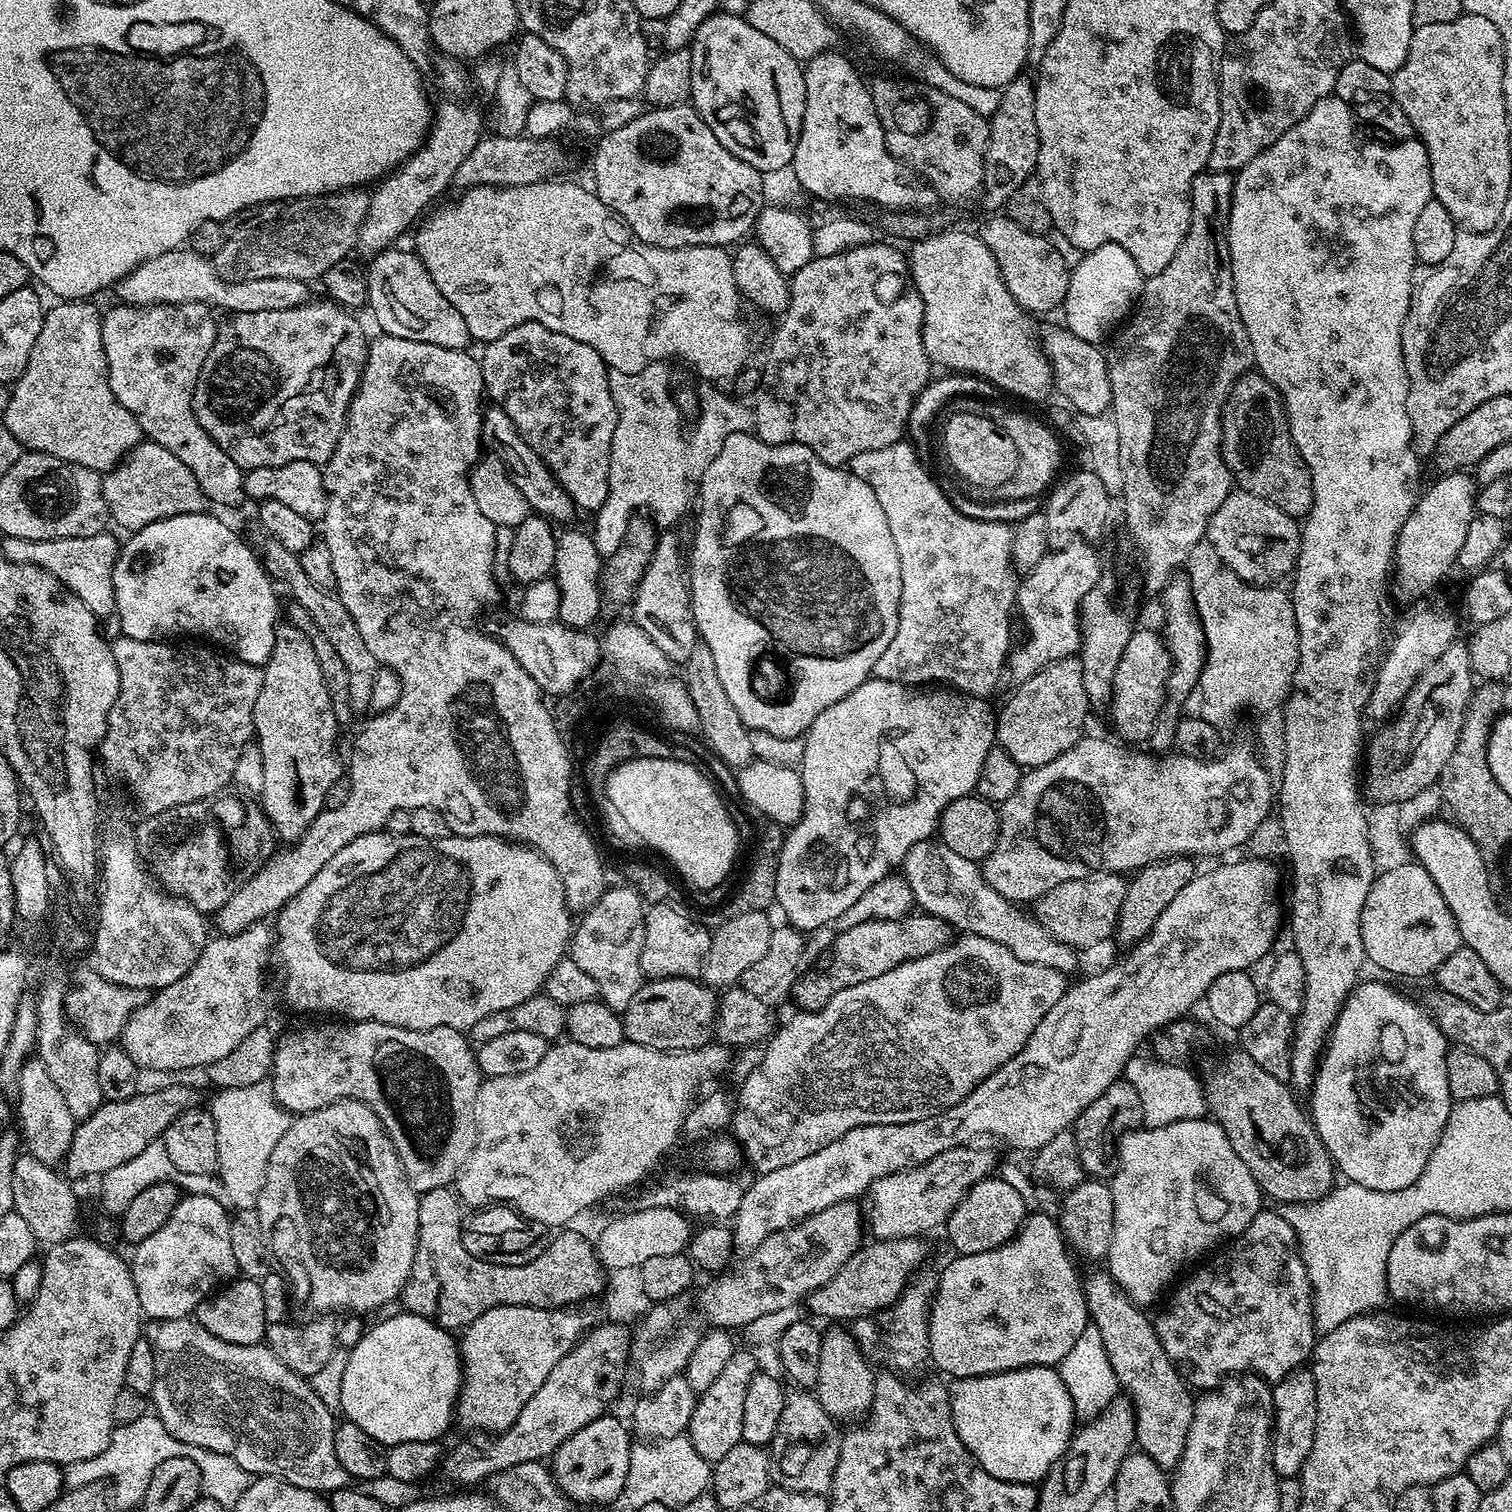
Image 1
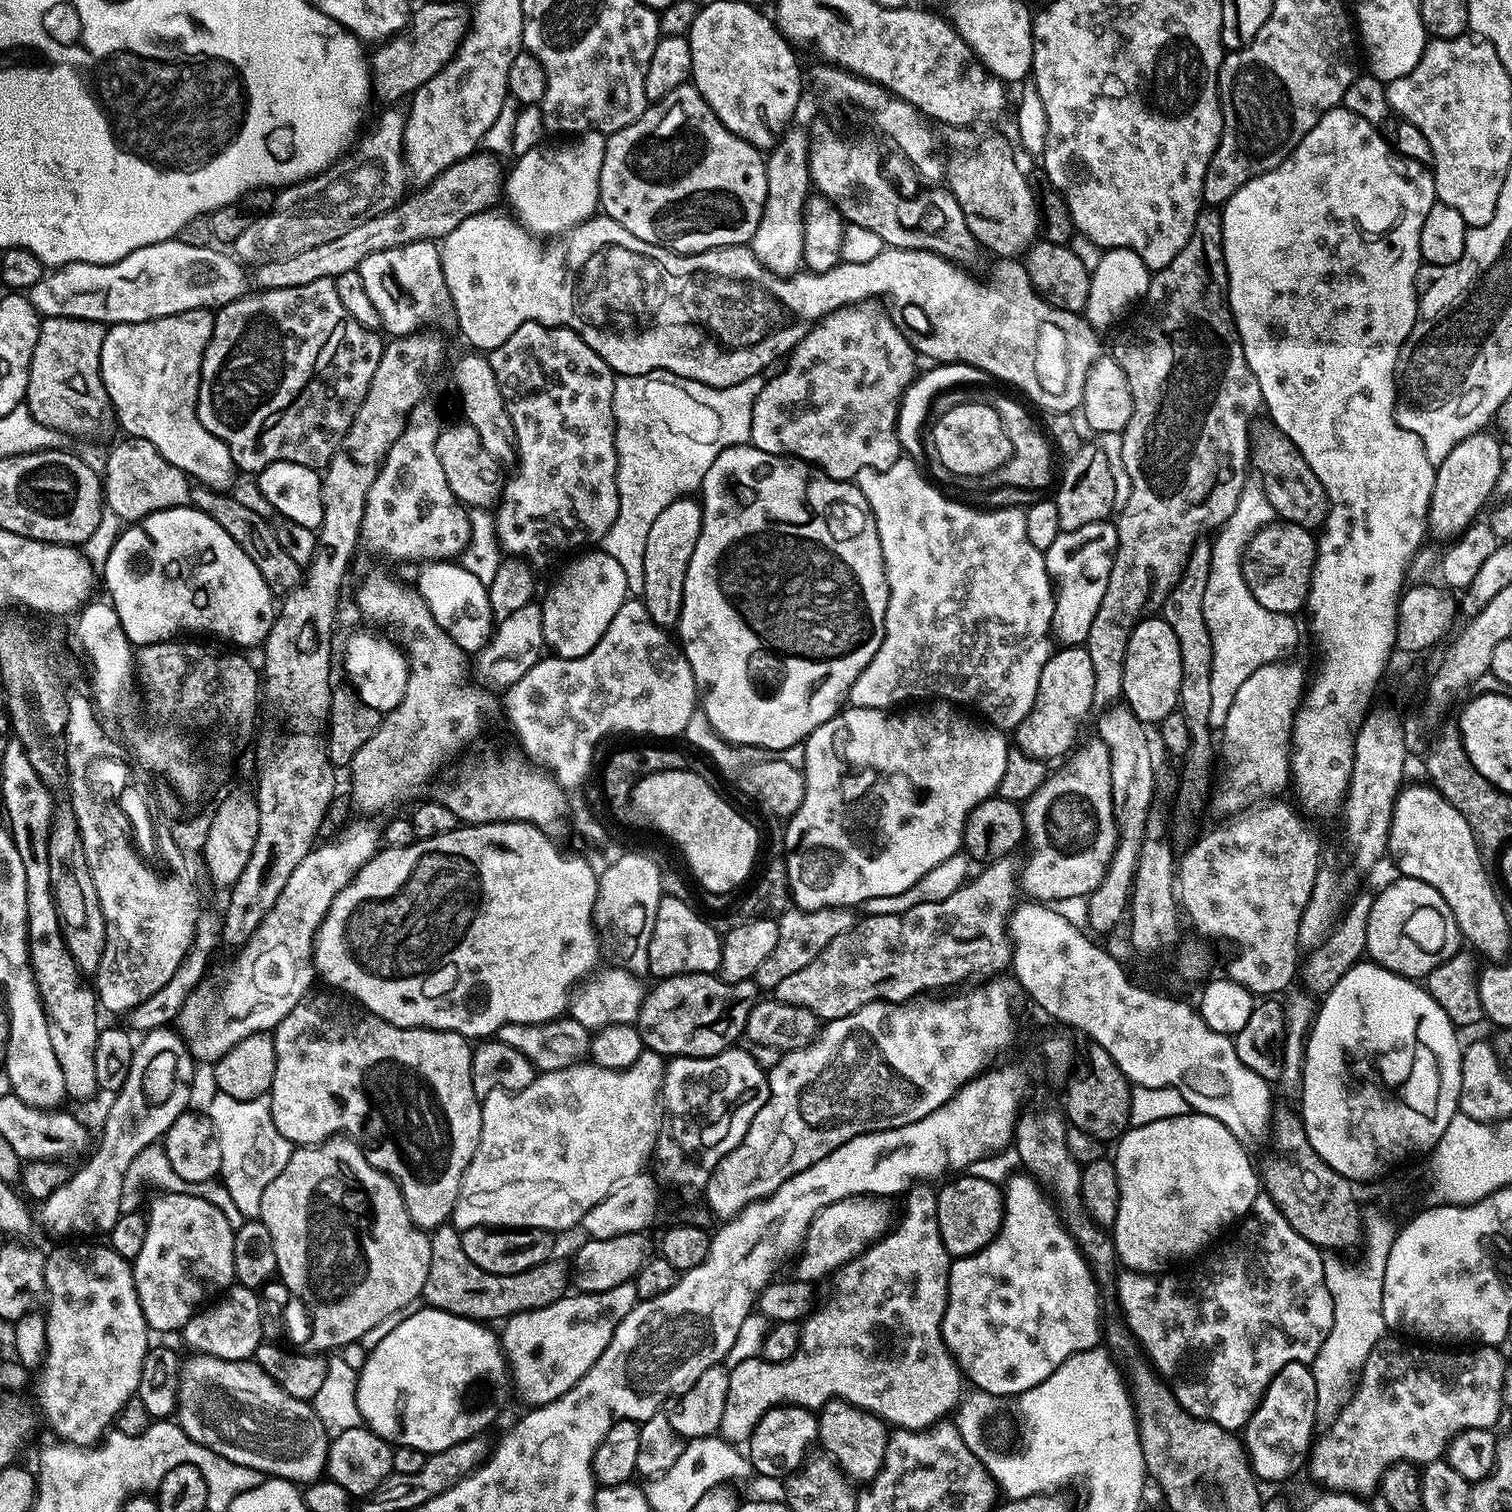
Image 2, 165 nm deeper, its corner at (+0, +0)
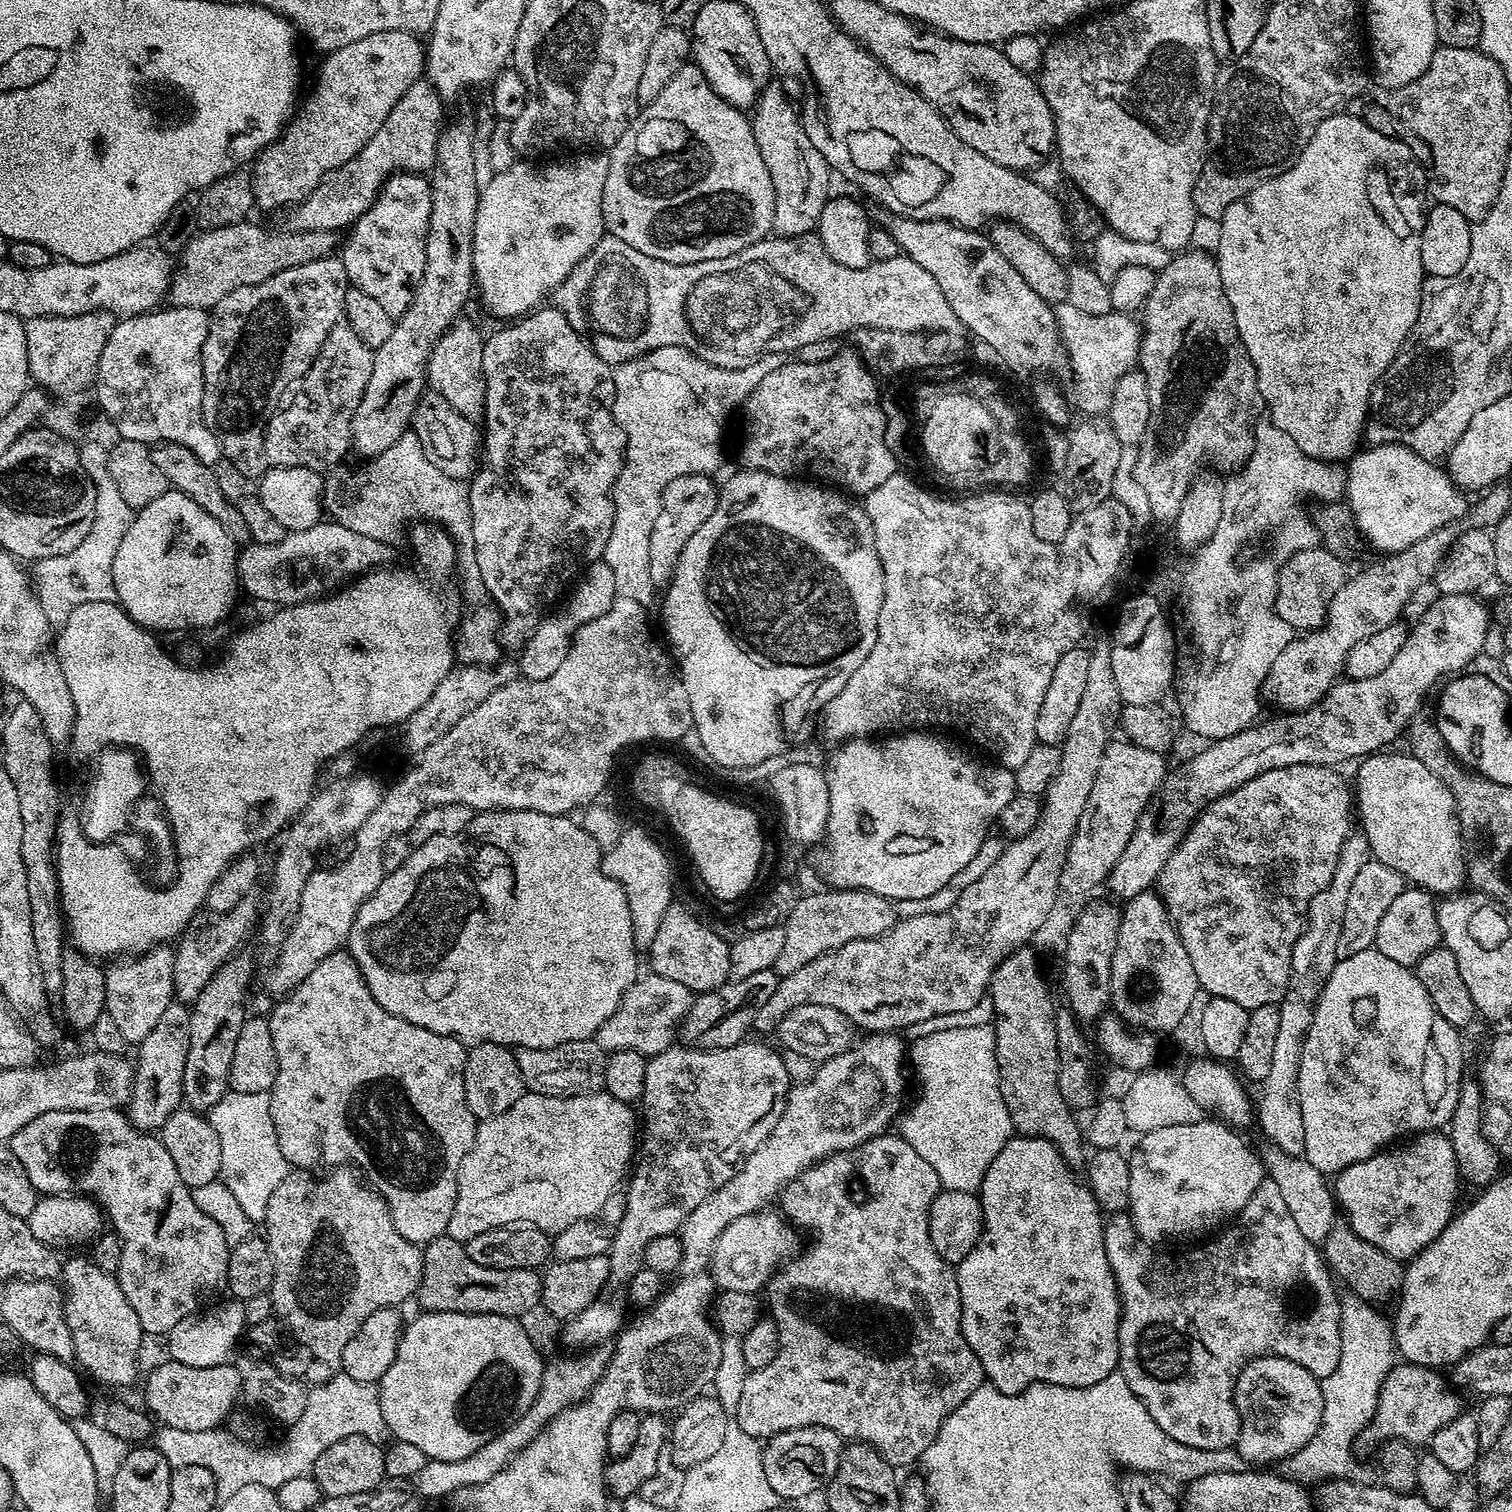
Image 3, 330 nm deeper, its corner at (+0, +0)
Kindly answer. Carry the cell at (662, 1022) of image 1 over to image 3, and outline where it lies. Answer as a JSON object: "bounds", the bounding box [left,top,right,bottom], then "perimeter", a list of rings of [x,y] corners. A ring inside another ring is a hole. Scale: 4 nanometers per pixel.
{"bounds":[678,970,777,1050],"perimeter":[[[761,970],[759,974],[750,974],[750,978],[734,980],[723,984],[720,988],[699,993],[693,999],[690,1010],[686,1013],[684,1019],[680,1021],[678,1029],[679,1039],[689,1048],[699,1048],[701,1050],[709,1048],[732,1048],[734,1045],[741,1043],[747,1037],[744,1035],[747,1032],[751,1033],[753,1031],[752,1023],[758,1014],[758,1010],[762,1010],[762,1006],[766,1006],[766,1002],[770,999],[770,994],[774,994],[777,979],[775,971]]]}

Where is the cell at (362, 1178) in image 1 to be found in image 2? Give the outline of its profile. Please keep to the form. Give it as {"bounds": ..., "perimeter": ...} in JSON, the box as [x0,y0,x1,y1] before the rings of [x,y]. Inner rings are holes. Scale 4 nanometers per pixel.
{"bounds":[258,1138,432,1354],"perimeter":[[[333,1138],[325,1140],[323,1144],[297,1147],[292,1153],[290,1162],[282,1166],[282,1174],[278,1174],[278,1178],[274,1178],[274,1182],[270,1182],[270,1186],[266,1186],[266,1191],[262,1193],[262,1210],[258,1218],[266,1226],[266,1230],[270,1230],[270,1238],[274,1238],[274,1258],[278,1280],[281,1280],[304,1303],[304,1308],[308,1311],[307,1351],[309,1353],[332,1354],[337,1350],[344,1350],[340,1348],[362,1339],[367,1332],[374,1331],[383,1320],[391,1321],[397,1314],[403,1313],[405,1309],[415,1305],[421,1299],[426,1286],[426,1274],[430,1274],[432,1242],[429,1233],[413,1225],[396,1181],[391,1180],[385,1172],[380,1172],[374,1166],[370,1166],[363,1150],[353,1140]]]}

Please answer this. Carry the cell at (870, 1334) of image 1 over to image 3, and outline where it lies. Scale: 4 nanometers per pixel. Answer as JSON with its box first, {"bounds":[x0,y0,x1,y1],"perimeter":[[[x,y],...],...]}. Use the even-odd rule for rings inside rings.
{"bounds":[734,1135,985,1470],"perimeter":[[[888,1135],[873,1136],[865,1144],[819,1160],[814,1167],[807,1168],[801,1176],[794,1178],[780,1193],[778,1204],[784,1207],[783,1215],[793,1225],[809,1224],[816,1231],[817,1240],[809,1246],[808,1252],[801,1251],[795,1258],[787,1261],[782,1270],[777,1271],[766,1285],[768,1304],[772,1307],[770,1318],[778,1326],[780,1349],[770,1366],[749,1371],[744,1383],[739,1385],[734,1422],[746,1434],[757,1438],[771,1438],[786,1430],[806,1426],[829,1428],[845,1441],[859,1442],[874,1448],[893,1469],[901,1470],[900,1468],[914,1463],[915,1460],[917,1463],[923,1457],[930,1442],[934,1442],[945,1418],[958,1410],[958,1406],[962,1406],[962,1402],[966,1402],[966,1398],[970,1398],[970,1394],[974,1394],[974,1390],[978,1390],[978,1386],[985,1383],[985,1378],[982,1362],[978,1362],[974,1350],[970,1350],[960,1329],[960,1295],[956,1269],[940,1257],[938,1250],[934,1250],[930,1242],[928,1211],[936,1195],[942,1191],[940,1179],[934,1166],[930,1166],[930,1162],[926,1162],[926,1158],[922,1158],[922,1154],[918,1154],[918,1150],[914,1150],[914,1146],[910,1146],[910,1142],[906,1142],[903,1136]]]}

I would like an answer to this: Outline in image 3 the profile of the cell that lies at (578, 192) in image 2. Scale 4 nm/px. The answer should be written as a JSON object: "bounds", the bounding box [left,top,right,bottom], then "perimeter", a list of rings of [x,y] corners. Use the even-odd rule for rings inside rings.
{"bounds":[474,156,608,318],"perimeter":[[[576,156],[573,160],[560,160],[557,164],[536,164],[540,162],[515,162],[508,169],[502,169],[495,173],[493,180],[480,193],[476,221],[474,222],[474,284],[478,289],[478,296],[484,299],[484,304],[496,316],[512,316],[508,318],[520,318],[531,313],[541,303],[544,295],[555,293],[563,284],[569,274],[592,252],[592,247],[605,235],[604,215],[602,214],[602,194],[606,186],[606,174],[608,173],[608,156]]]}

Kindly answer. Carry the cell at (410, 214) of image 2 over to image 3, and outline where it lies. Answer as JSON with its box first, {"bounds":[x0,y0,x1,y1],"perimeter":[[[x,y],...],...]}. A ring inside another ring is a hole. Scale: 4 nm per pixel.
{"bounds":[167,222,337,310],"perimeter":[[[245,222],[226,226],[222,230],[201,231],[184,247],[172,273],[172,285],[168,287],[167,299],[171,307],[211,310],[218,302],[222,302],[222,298],[226,298],[226,294],[242,286],[266,282],[266,278],[274,278],[274,274],[282,270],[320,260],[337,251],[336,232],[288,230],[285,231],[285,236],[271,236],[264,232],[252,244],[250,225],[251,223]]]}

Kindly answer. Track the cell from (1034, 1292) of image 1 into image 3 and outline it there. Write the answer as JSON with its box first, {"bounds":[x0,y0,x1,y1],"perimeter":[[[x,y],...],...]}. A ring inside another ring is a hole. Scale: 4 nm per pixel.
{"bounds":[956,1135,1120,1396],"perimeter":[[[1013,1135],[1011,1140],[1002,1146],[998,1158],[990,1162],[986,1174],[982,1178],[978,1195],[984,1228],[980,1231],[978,1242],[970,1254],[958,1265],[956,1281],[960,1295],[960,1329],[978,1362],[982,1362],[982,1370],[987,1383],[992,1384],[1006,1396],[1017,1396],[1031,1384],[1057,1384],[1071,1388],[1089,1388],[1102,1378],[1113,1375],[1120,1363],[1120,1347],[1118,1346],[1118,1326],[1120,1325],[1120,1298],[1116,1290],[1116,1279],[1110,1270],[1110,1262],[1106,1258],[1104,1245],[1105,1217],[1102,1209],[1092,1197],[1092,1189],[1083,1179],[1076,1180],[1077,1173],[1069,1168],[1068,1163],[1058,1154],[1058,1150],[1050,1142],[1039,1140],[1036,1136]]]}

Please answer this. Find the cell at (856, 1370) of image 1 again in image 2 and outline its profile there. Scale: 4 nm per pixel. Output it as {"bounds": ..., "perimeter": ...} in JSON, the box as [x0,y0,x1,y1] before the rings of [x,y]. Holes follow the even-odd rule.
{"bounds":[818,1400,889,1482],"perimeter":[[[832,1400],[831,1403],[819,1409],[818,1419],[820,1431],[818,1433],[819,1447],[824,1447],[837,1468],[844,1473],[849,1481],[864,1480],[871,1482],[880,1469],[884,1467],[884,1455],[888,1445],[889,1429],[884,1421],[878,1417],[863,1412],[843,1400]]]}

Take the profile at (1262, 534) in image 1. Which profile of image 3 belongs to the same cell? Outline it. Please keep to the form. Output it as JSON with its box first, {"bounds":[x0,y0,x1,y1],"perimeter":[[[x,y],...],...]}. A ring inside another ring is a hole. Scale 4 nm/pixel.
{"bounds":[1276,546,1345,634],"perimeter":[[[1322,546],[1307,548],[1291,556],[1276,573],[1276,616],[1282,618],[1282,622],[1286,622],[1294,630],[1304,634],[1321,628],[1328,619],[1328,607],[1334,594],[1338,594],[1338,590],[1345,582],[1344,568],[1345,561],[1334,558],[1334,554],[1330,554]]]}

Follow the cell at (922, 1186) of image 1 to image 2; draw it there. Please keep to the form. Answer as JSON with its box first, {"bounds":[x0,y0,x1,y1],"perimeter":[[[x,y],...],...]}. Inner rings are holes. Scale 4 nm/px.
{"bounds":[795,1196,889,1282],"perimeter":[[[849,1196],[822,1208],[817,1216],[808,1223],[802,1247],[796,1260],[795,1279],[817,1282],[831,1277],[836,1269],[859,1256],[868,1245],[889,1231],[888,1208],[883,1199],[871,1196]]]}

